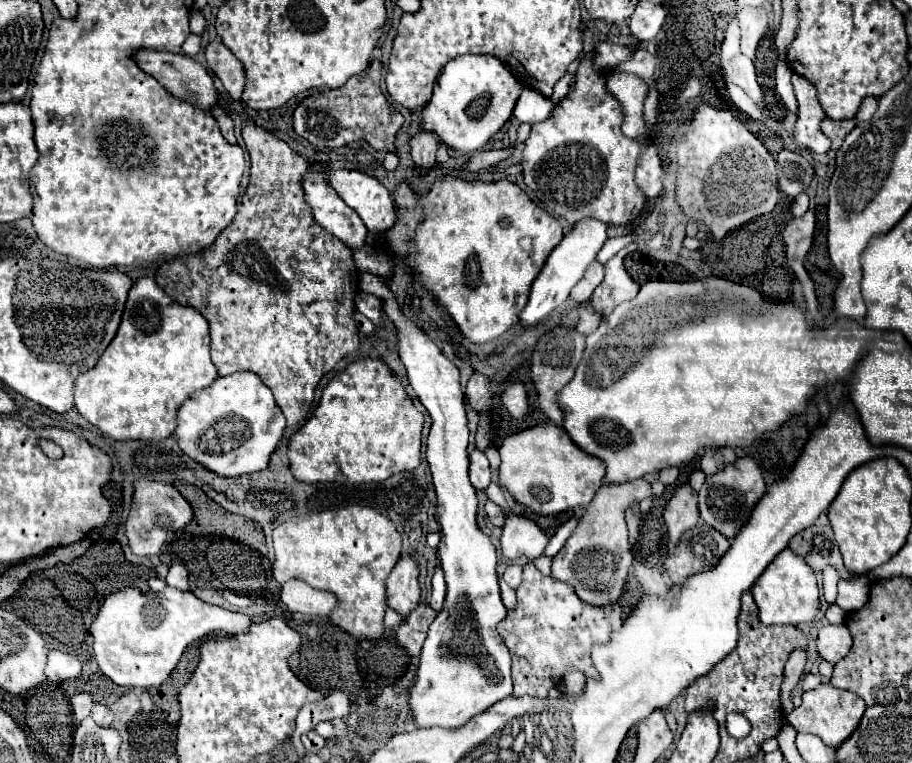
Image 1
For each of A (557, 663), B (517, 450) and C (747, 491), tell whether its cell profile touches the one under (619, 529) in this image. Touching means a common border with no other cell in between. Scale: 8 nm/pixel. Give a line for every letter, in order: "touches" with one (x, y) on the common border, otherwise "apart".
A: touches (578, 594)
B: touches (592, 497)
C: apart

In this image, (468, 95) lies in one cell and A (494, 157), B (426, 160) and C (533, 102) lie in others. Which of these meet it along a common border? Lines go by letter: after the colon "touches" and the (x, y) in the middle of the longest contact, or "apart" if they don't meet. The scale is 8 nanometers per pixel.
A: touches (476, 150)
B: touches (432, 134)
C: touches (516, 102)

